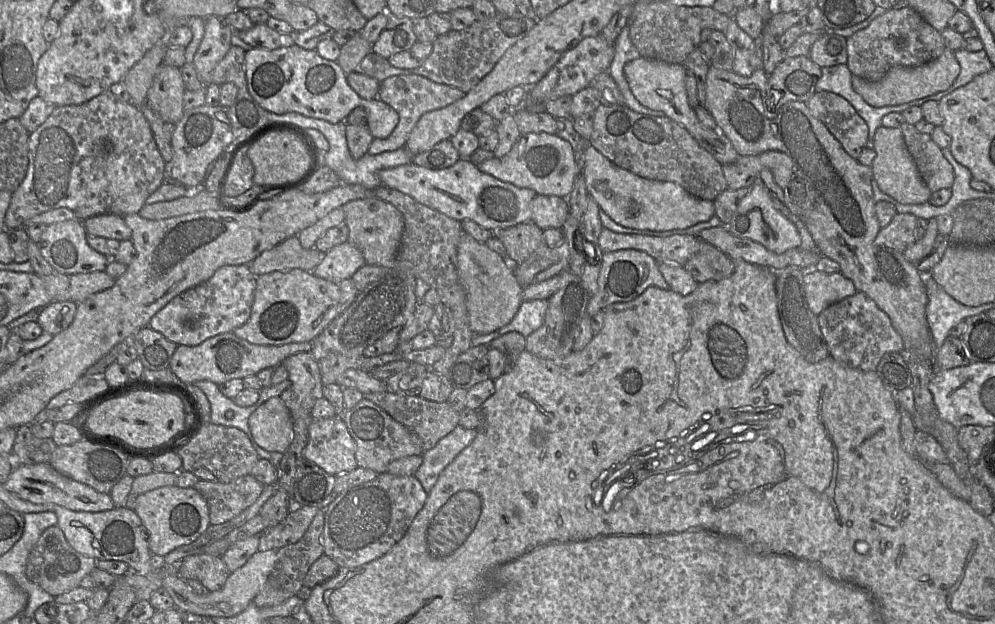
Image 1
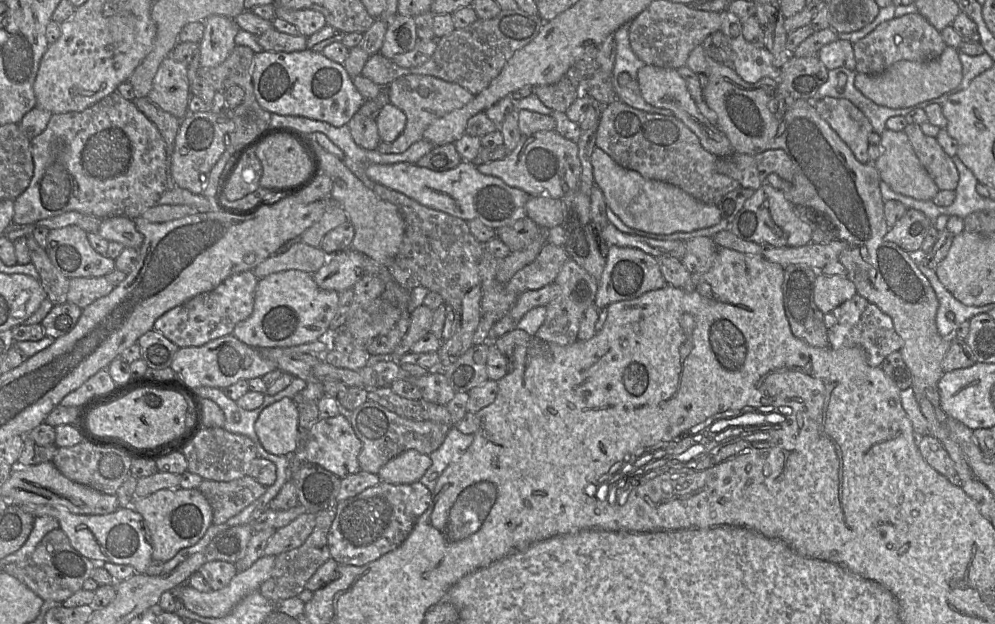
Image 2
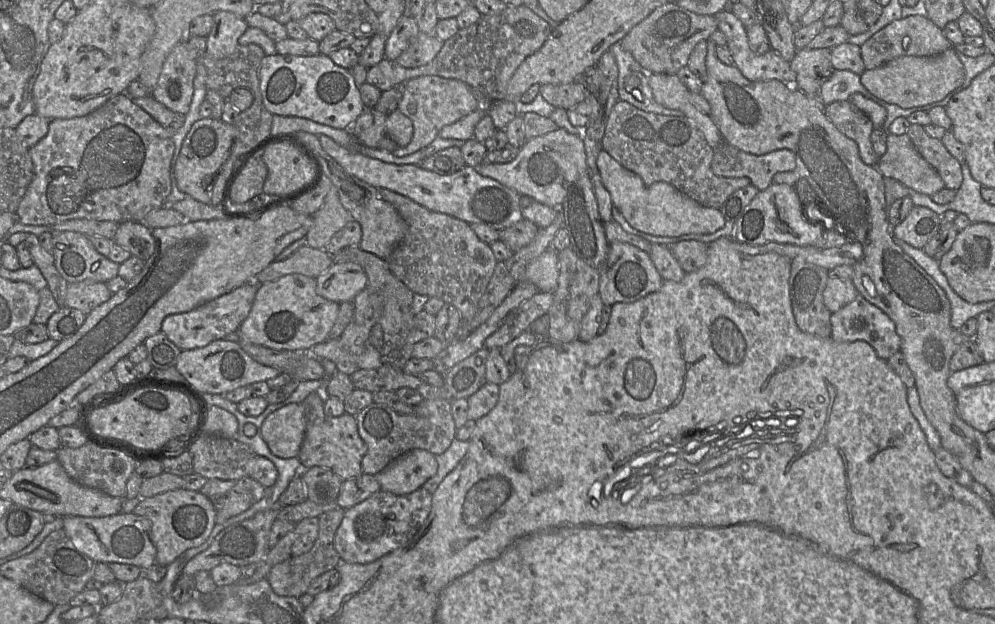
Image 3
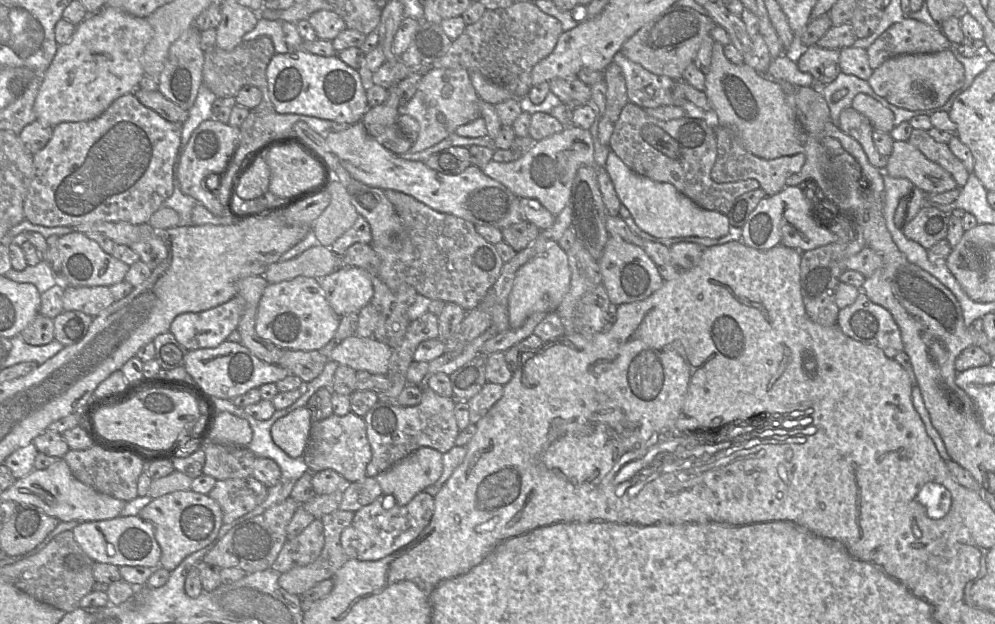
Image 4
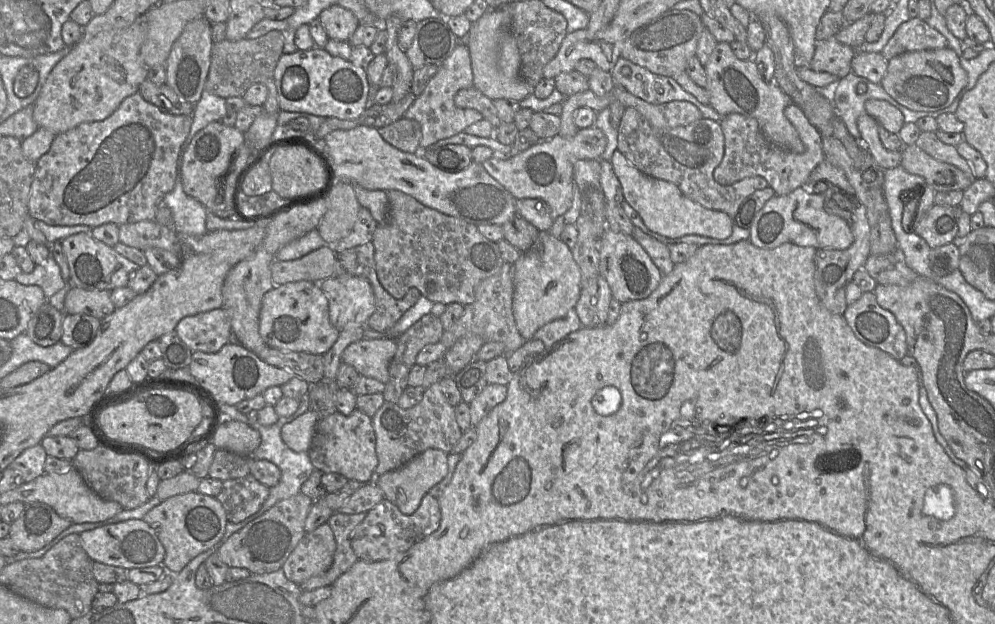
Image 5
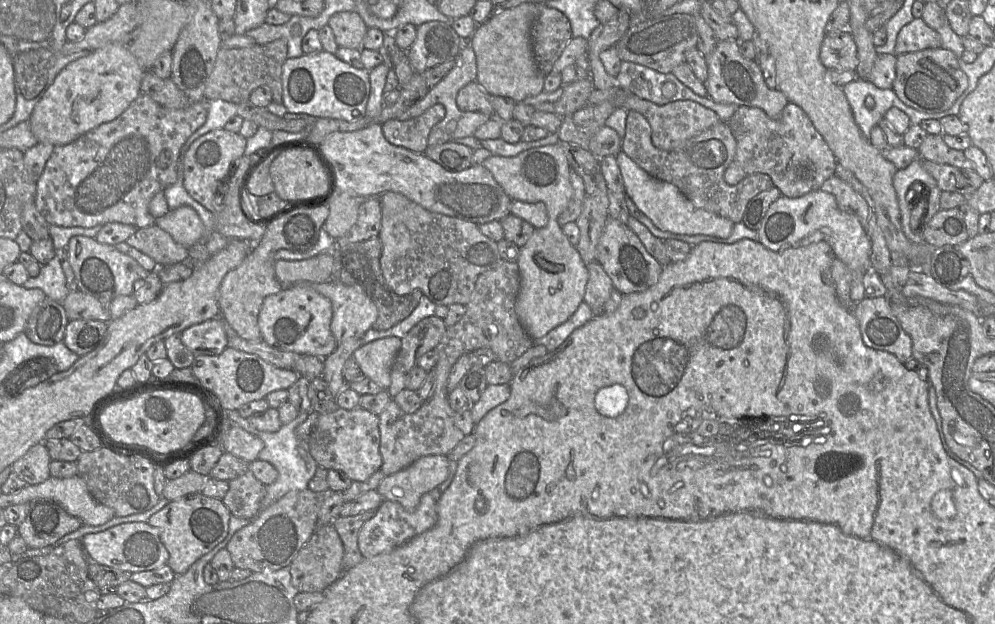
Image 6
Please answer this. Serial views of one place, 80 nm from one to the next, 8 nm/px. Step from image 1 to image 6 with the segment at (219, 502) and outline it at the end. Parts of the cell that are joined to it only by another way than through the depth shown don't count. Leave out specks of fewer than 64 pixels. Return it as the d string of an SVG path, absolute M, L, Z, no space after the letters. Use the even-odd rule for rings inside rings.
M248 470L243 475L228 481L228 491L222 499L230 514L237 518L254 518L260 511L266 486Z

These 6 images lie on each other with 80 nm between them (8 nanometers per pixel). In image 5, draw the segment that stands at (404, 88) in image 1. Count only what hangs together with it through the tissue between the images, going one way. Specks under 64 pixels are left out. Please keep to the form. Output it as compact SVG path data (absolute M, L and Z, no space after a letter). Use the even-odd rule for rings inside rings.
M459 43L453 53L440 64L438 72L403 116L403 118L415 120L420 124L422 132L420 148L427 149L439 140L462 133L469 125L483 119L480 112L474 109L459 108L455 105L456 93L473 86L470 51L466 43Z

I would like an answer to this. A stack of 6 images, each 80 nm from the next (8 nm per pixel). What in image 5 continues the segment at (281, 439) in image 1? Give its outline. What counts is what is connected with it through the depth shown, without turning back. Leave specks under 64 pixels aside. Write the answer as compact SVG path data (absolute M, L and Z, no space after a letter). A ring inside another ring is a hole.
M309 409L282 426L283 442L295 452L308 451L318 421L316 412Z

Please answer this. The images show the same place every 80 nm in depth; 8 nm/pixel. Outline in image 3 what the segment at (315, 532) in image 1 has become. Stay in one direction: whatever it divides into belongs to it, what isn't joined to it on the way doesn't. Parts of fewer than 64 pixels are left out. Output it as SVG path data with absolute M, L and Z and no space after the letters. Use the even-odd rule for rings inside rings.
M335 507L334 509L322 513L318 517L318 536L313 547L308 552L275 564L271 568L266 579L272 590L278 596L299 598L307 592L308 587L315 578L327 571L333 570L334 568L338 569L338 565L342 560L335 550L334 538L337 528L343 519L345 510L346 509L340 507Z

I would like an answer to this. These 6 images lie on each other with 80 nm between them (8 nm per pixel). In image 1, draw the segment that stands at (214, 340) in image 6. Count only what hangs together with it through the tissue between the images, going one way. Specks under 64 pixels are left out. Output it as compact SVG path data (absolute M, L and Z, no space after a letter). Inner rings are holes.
M248 264L225 265L206 281L171 299L149 321L149 327L177 345L195 346L218 334L233 332L246 323L256 289L256 276Z

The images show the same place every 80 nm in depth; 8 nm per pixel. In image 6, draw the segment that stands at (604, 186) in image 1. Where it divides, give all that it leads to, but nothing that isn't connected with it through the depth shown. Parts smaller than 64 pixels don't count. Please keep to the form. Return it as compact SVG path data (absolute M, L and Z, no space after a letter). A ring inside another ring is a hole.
M619 151L615 157L621 171L626 195L657 228L675 234L702 234L719 238L730 236L734 225L731 220L697 207L674 184L652 177L623 151Z

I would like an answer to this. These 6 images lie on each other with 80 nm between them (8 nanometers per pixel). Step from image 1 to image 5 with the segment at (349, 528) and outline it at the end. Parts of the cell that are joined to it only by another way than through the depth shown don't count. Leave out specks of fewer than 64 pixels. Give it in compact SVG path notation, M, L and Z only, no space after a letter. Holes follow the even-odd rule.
M429 493L424 495L417 510L410 515L401 513L396 505L384 498L366 513L364 520L354 529L350 537L351 547L359 560L386 560L406 551L435 532L439 527L440 518L438 500Z

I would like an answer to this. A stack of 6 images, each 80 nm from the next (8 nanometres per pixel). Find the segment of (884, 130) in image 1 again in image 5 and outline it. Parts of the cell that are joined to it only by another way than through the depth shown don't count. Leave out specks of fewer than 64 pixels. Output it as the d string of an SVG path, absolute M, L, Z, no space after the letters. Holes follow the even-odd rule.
M915 144L904 145L900 166L906 171L922 176L935 191L967 189L972 183L961 169L930 156Z

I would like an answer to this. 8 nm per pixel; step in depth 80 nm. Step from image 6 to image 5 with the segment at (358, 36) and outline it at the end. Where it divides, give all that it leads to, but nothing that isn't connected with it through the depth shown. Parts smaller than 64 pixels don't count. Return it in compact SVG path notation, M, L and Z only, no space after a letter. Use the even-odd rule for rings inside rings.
M333 5L323 10L317 20L325 29L329 39L342 42L348 42L359 27L355 15L339 5Z

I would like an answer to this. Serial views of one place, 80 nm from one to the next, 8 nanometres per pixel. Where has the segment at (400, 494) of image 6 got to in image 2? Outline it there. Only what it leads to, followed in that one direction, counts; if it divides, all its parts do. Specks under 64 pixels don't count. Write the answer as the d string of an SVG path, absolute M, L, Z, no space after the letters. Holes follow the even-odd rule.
M407 450L388 461L377 475L382 482L396 485L411 484L421 479L431 463L429 455Z

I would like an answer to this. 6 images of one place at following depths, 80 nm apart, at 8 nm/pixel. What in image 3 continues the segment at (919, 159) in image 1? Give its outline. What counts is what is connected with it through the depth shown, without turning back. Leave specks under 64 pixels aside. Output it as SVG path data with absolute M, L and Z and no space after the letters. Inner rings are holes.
M911 124L906 132L923 158L938 172L945 187L957 190L963 181L961 163L938 139L931 137L920 124Z

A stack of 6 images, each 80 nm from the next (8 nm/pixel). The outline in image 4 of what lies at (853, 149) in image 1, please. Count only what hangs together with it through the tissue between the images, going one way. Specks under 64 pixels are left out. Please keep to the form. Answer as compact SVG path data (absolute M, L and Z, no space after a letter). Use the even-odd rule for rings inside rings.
M850 106L841 111L838 127L862 145L872 165L884 171L888 156L880 154L875 147L872 138L874 128L868 117Z

